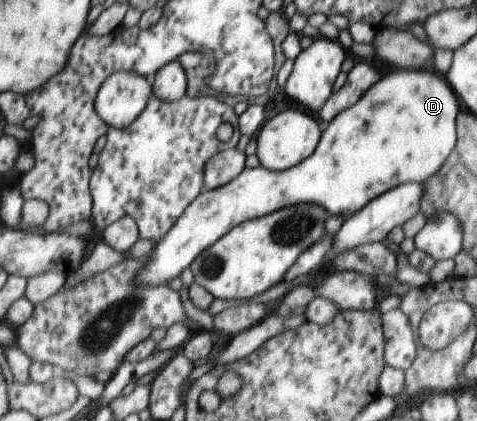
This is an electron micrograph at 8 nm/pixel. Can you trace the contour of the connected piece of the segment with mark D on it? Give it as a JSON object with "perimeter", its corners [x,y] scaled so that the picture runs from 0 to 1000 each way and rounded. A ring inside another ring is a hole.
{"perimeter":[[[832,164],[797,181],[738,254],[715,264],[675,311],[671,337],[658,361],[625,394],[600,406],[570,406],[558,397],[516,401],[482,437],[453,451],[426,451],[423,461],[394,492],[388,508],[365,532],[314,599],[310,632],[285,656],[285,679],[344,679],[373,660],[390,637],[423,608],[444,580],[478,558],[482,546],[516,525],[549,518],[593,494],[621,485],[662,485],[690,511],[717,513],[721,523],[763,494],[780,473],[803,456],[851,435],[878,437],[918,409],[935,371],[952,347],[952,280],[960,247],[935,195],[901,169],[881,164]]]}

